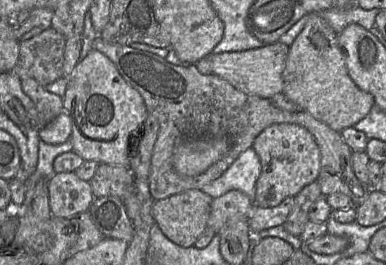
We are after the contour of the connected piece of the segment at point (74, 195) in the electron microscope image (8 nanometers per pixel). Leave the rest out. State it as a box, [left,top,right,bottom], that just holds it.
[48,172,95,217]

